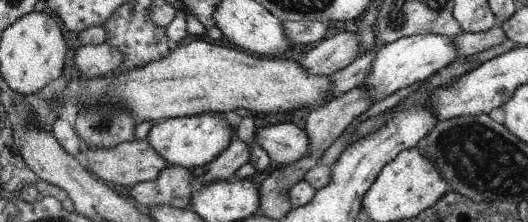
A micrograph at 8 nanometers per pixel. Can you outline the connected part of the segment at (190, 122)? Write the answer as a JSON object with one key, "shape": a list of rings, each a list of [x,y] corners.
{"shape":[[[204,113],[196,116],[180,116],[154,123],[146,140],[168,165],[195,169],[205,166],[228,147],[234,138],[234,125],[224,114]]]}

